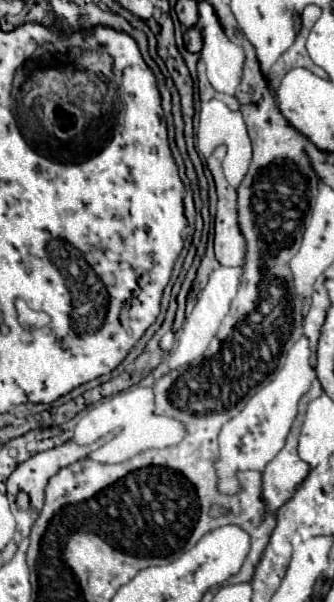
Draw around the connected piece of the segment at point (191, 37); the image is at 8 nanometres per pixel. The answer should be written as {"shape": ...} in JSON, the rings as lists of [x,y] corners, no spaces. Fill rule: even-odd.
{"shape":[[[197,27],[185,29],[183,39],[185,39],[185,47],[187,47],[189,51],[199,51],[199,49],[203,47],[203,37],[201,37],[201,33],[199,33]]]}

